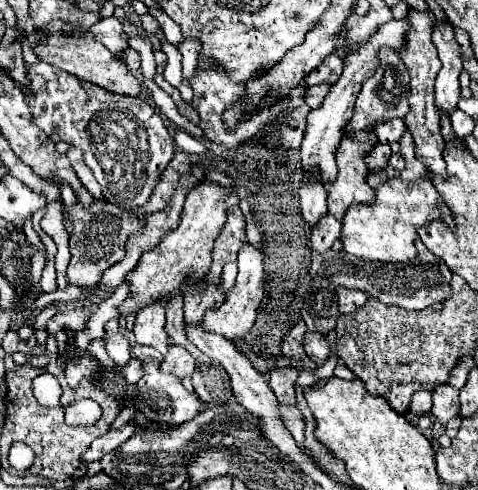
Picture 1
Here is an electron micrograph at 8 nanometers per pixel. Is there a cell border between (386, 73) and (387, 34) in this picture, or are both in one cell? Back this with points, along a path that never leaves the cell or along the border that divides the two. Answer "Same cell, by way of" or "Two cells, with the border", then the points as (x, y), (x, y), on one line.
Two cells, with the border (349, 123), (363, 82), (373, 76), (378, 68), (378, 49), (381, 49), (382, 45), (389, 45), (400, 53)

